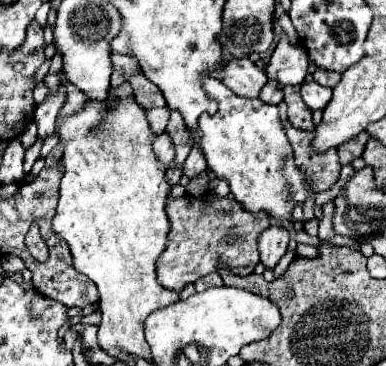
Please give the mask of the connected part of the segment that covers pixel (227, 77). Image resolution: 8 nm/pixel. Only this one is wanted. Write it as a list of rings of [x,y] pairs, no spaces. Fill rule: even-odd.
[[[236,58],[230,60],[220,72],[218,78],[238,96],[244,98],[258,98],[260,90],[264,88],[264,84],[268,82],[266,72],[260,70],[254,62],[250,62],[248,58]]]

